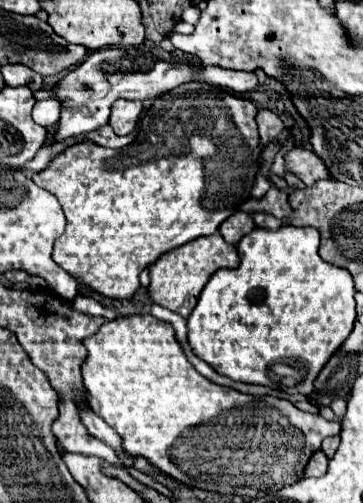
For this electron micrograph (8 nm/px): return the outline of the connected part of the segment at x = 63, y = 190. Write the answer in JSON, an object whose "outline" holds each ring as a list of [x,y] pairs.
{"outline":[[[207,87],[207,91],[201,89],[201,91],[191,91],[191,93],[175,93],[175,91],[171,91],[171,93],[161,95],[161,99],[157,99],[155,105],[145,113],[145,117],[141,119],[141,125],[139,125],[135,141],[129,143],[127,147],[123,147],[123,149],[107,149],[107,147],[95,145],[93,141],[81,141],[81,143],[75,143],[69,149],[61,151],[57,157],[53,157],[53,161],[47,165],[47,169],[43,169],[41,173],[37,173],[33,177],[33,181],[39,187],[47,189],[49,193],[53,193],[57,197],[57,201],[63,207],[63,213],[67,217],[67,229],[55,241],[55,247],[53,247],[53,261],[59,267],[63,267],[65,271],[73,273],[73,277],[77,277],[83,285],[91,287],[93,291],[99,291],[105,297],[121,299],[121,301],[123,299],[131,299],[135,295],[135,291],[139,289],[139,273],[147,265],[155,263],[163,253],[185,245],[187,241],[193,241],[193,239],[197,239],[201,235],[215,233],[219,229],[219,225],[229,215],[239,211],[239,207],[247,199],[251,199],[251,177],[253,177],[253,183],[255,183],[255,177],[257,177],[257,173],[261,169],[261,137],[259,137],[259,131],[257,131],[255,113],[257,113],[257,107],[251,101],[235,97],[235,95],[229,95],[223,89],[219,89],[219,87]]]}

